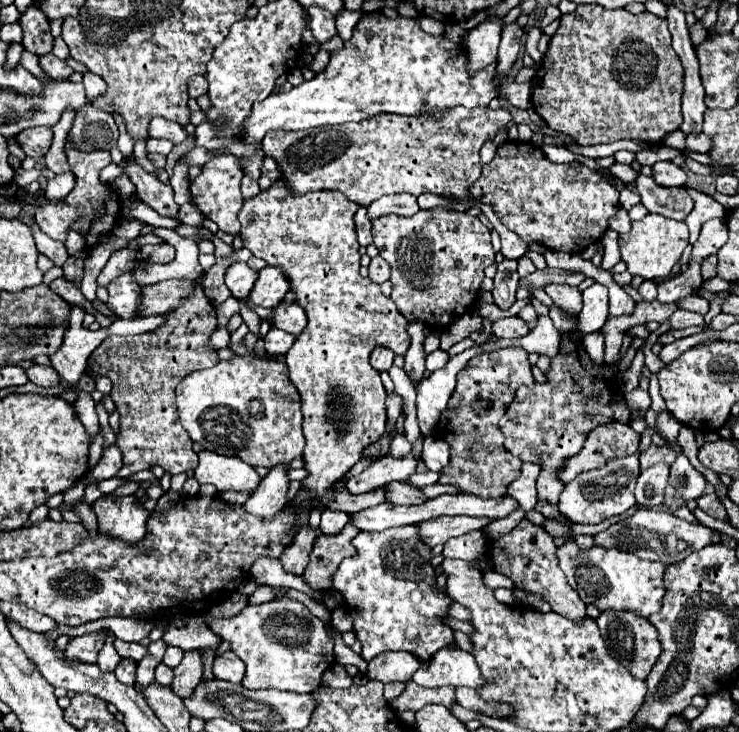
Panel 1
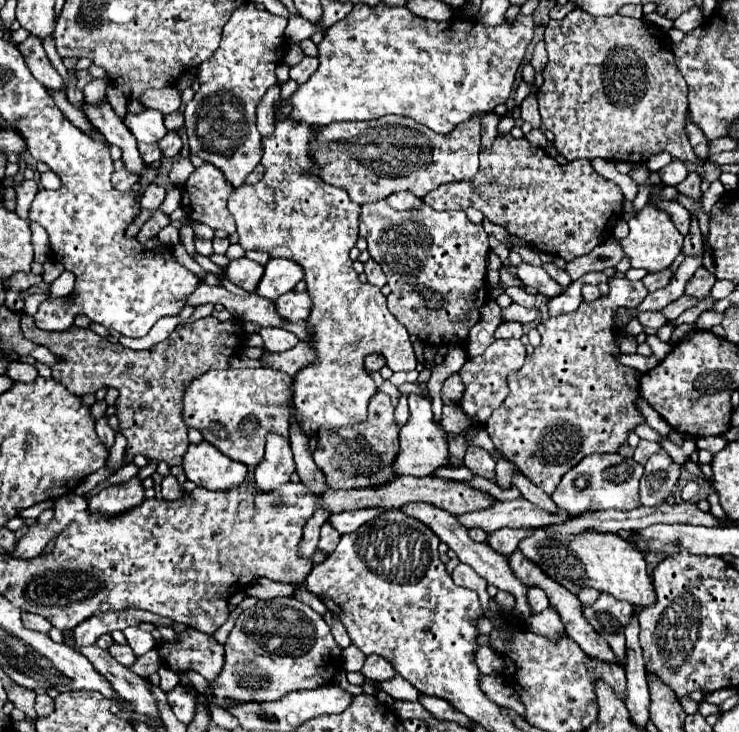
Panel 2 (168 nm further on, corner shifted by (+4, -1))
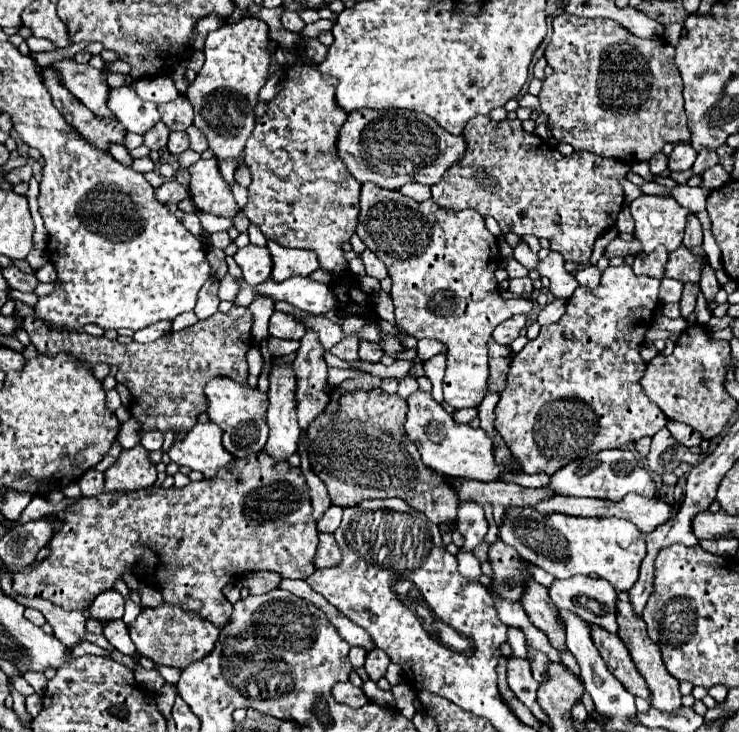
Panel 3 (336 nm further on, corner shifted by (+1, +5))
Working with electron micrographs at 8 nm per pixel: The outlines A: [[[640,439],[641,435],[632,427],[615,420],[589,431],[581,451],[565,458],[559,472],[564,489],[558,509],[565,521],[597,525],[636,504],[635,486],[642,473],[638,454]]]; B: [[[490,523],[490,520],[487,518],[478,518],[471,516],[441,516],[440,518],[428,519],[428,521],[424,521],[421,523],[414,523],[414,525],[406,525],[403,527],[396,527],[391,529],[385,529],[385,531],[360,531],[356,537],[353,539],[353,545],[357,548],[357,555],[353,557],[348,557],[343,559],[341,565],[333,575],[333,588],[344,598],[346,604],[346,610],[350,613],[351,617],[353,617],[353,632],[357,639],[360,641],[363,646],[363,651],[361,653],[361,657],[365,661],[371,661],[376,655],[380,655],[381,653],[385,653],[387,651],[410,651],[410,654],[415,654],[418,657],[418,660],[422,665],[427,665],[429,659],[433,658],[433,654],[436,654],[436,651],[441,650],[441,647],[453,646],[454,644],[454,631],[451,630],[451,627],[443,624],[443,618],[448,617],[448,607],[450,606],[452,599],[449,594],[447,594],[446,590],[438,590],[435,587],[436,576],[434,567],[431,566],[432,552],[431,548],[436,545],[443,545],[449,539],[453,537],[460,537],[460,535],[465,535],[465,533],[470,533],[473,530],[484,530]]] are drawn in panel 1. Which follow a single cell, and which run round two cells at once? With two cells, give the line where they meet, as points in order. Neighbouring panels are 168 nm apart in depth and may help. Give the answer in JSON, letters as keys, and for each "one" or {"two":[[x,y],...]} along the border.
{"A":{"two":[[637,452],[626,456],[610,458],[601,467],[585,470],[564,484]]},"B":{"two":[[414,525],[419,537],[430,548]]}}

